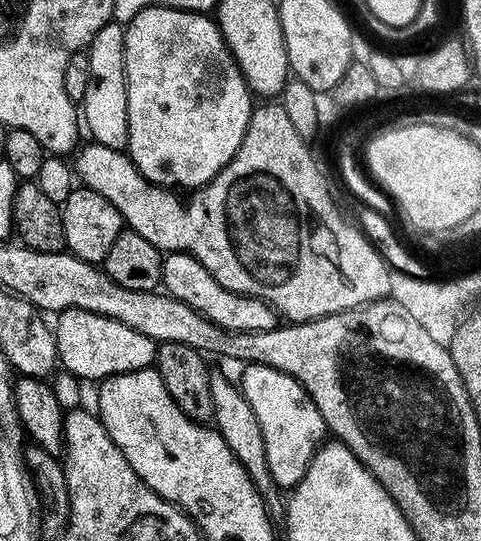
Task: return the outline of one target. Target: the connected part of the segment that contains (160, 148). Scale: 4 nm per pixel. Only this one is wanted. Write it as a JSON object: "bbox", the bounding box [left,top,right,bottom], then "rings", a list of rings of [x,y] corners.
{"bbox":[124,8,254,190],"rings":[[[144,8],[135,16],[124,30],[124,45],[126,46],[126,82],[128,83],[128,147],[126,149],[131,156],[136,168],[151,182],[159,184],[169,190],[199,190],[208,184],[225,168],[234,158],[242,138],[246,134],[246,126],[252,117],[254,107],[253,89],[248,83],[248,77],[232,51],[228,41],[220,32],[220,25],[211,15],[202,12],[189,12],[187,8]]]}

